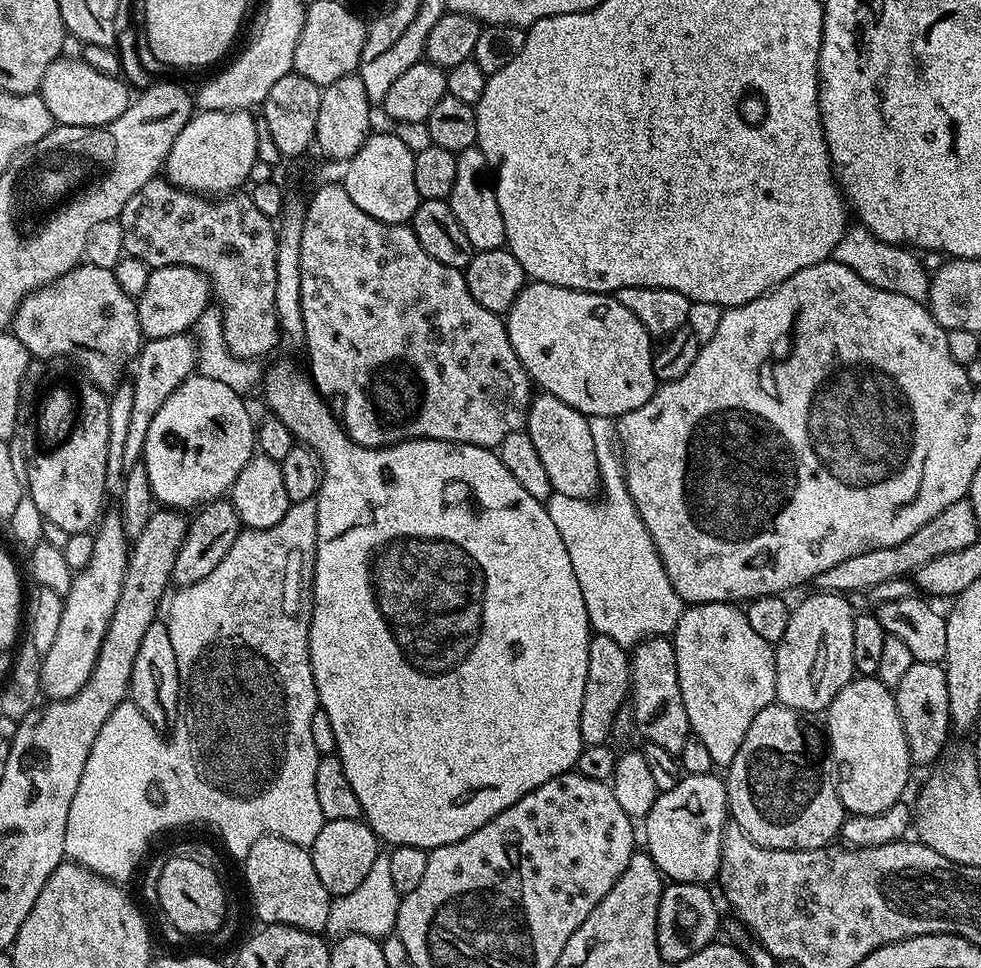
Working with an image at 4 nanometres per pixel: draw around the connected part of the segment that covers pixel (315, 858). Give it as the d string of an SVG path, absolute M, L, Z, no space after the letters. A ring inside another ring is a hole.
M363 819L325 820L322 830L318 830L318 838L314 838L310 845L310 851L314 870L322 886L326 886L329 897L343 898L354 890L365 887L380 848L382 849L381 841Z

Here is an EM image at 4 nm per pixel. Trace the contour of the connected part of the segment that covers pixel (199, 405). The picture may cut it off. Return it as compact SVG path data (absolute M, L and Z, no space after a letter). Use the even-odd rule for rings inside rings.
M199 374L189 376L174 394L170 394L170 398L166 398L166 402L162 402L162 410L154 414L150 430L146 430L142 457L146 474L150 474L152 499L157 505L168 510L196 510L231 493L234 478L238 478L242 466L246 466L257 451L256 424L244 402L245 397L230 390L225 383Z

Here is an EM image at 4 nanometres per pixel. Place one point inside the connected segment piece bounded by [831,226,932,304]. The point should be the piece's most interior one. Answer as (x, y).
(894, 267)

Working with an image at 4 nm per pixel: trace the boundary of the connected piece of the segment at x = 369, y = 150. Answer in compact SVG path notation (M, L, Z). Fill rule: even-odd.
M395 131L378 132L369 135L358 154L346 161L345 168L348 169L344 172L342 183L346 194L350 194L352 201L366 210L370 218L378 218L378 222L387 224L408 224L421 202L418 186L414 186L416 153L406 150L402 138L398 138Z

